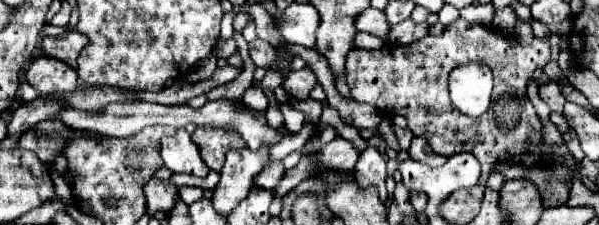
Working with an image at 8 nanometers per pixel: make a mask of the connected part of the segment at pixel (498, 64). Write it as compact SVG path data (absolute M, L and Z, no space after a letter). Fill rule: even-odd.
M455 21L449 29L447 29L447 33L443 33L443 35L437 35L437 37L423 37L423 39L419 39L419 41L413 41L413 43L409 43L409 45L403 45L403 43L385 43L381 49L375 49L375 51L363 51L363 49L353 49L351 53L349 53L349 57L347 57L347 63L345 63L345 69L347 69L347 85L349 85L349 89L351 89L351 97L353 97L353 101L355 103L367 103L367 105L373 105L373 107L377 107L381 113L387 113L387 115L403 115L405 119L407 119L407 127L413 131L413 135L419 135L419 137L425 137L427 141L429 141L429 145L437 145L437 151L439 151L439 145L451 145L453 147L453 153L471 153L471 155L475 155L477 157L477 161L481 163L481 173L483 173L483 185L485 185L485 179L487 179L487 175L489 175L489 169L491 169L491 165L495 163L495 161L513 161L513 163L523 163L525 165L525 179L529 179L529 181L533 181L535 185L537 185L537 189L539 189L539 193L541 193L541 199L543 199L543 205L545 207L559 207L559 205L565 205L567 203L567 199L569 199L569 191L571 191L571 181L573 181L573 171L575 169L579 169L579 163L571 157L571 155L563 155L561 157L561 161L551 161L551 163L547 163L545 165L545 173L541 173L541 167L539 167L539 163L537 163L537 159L535 159L535 149L543 143L543 123L541 123L541 119L539 119L539 115L535 113L535 109L533 109L533 105L531 105L531 101L527 99L527 81L529 81L529 77L533 75L533 71L535 69L539 69L539 67L543 67L543 65L547 65L549 63L549 59L551 59L551 47L549 47L549 39L533 39L533 43L531 45L519 45L515 39L509 39L507 35L503 35L503 33L499 33L499 31L491 31L491 29L485 29L485 27L481 27L481 25L477 25L477 23L465 23L465 21ZM471 31L487 31L487 41L485 39L481 39L481 37L477 37L477 33L471 33ZM487 57L487 65L491 67L491 71L493 71L493 81L495 81L495 85L493 85L493 95L491 95L491 105L489 105L489 111L487 113L483 113L481 117L465 117L465 115L461 115L459 111L457 111L457 107L453 107L453 103L449 101L449 73L451 73L451 69L453 69L453 65L465 65L465 61L483 61Z

